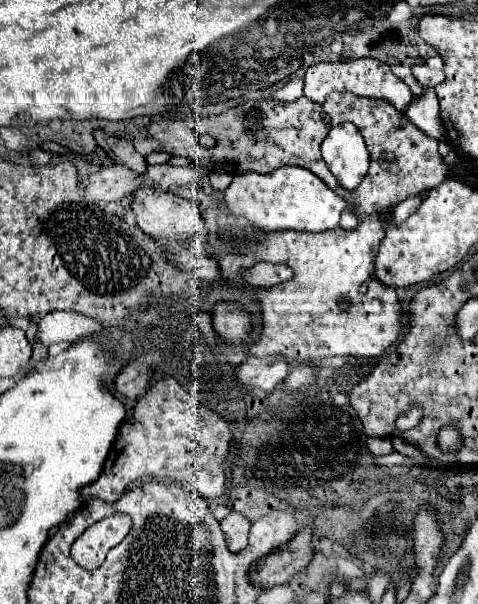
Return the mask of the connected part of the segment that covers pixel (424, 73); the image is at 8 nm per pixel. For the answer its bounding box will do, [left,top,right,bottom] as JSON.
[411,63,445,87]

